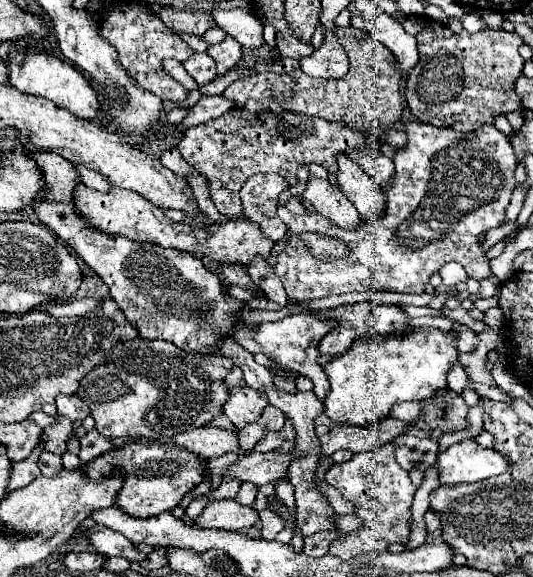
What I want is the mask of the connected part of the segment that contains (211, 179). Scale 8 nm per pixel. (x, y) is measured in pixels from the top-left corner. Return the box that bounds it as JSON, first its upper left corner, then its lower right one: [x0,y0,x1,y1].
[178,109,366,219]

